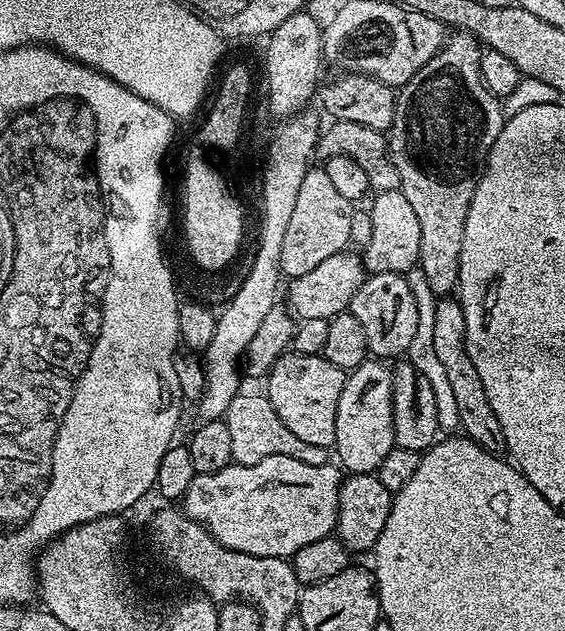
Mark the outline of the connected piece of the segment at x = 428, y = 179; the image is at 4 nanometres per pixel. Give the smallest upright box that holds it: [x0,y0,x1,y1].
[388,31,504,295]

